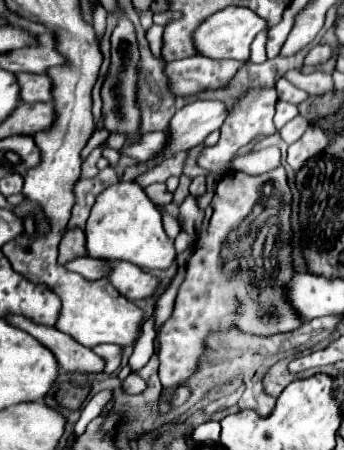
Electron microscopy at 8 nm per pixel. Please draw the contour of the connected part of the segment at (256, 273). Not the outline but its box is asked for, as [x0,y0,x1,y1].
[158,166,302,390]

